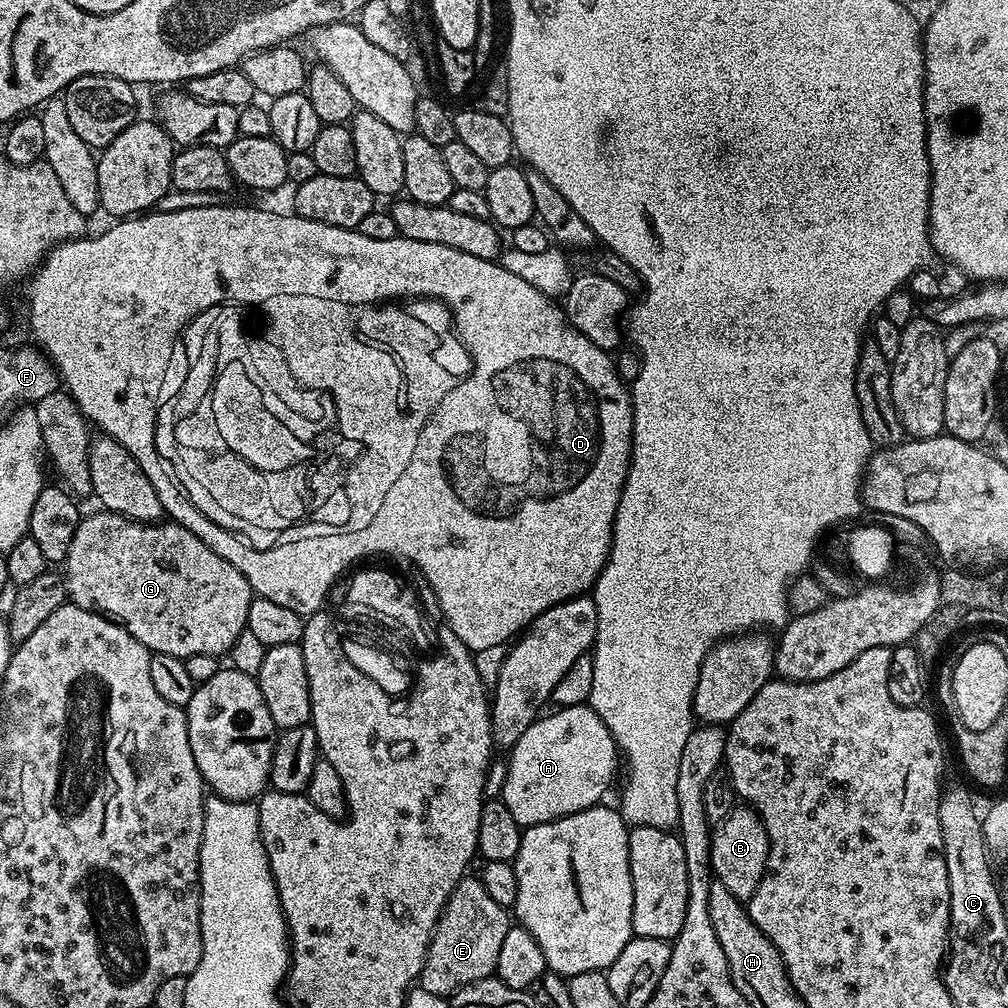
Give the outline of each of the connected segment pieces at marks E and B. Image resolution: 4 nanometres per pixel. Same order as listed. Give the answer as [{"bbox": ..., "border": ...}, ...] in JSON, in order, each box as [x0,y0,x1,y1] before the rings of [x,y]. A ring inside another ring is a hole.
[{"bbox":[418,874,510,997],"border":[[[466,874],[458,886],[454,886],[442,910],[440,921],[432,931],[426,962],[418,981],[419,987],[430,994],[451,997],[459,988],[484,980],[496,971],[498,954],[502,951],[502,942],[510,926],[510,912],[509,909],[498,906],[494,898],[490,898],[490,890],[486,890],[479,875],[472,875]]]},{"bbox":[710,806,768,902],"border":[[[736,806],[724,821],[715,825],[710,862],[714,879],[722,882],[734,898],[745,902],[752,899],[768,868],[768,835],[755,808]]]}]

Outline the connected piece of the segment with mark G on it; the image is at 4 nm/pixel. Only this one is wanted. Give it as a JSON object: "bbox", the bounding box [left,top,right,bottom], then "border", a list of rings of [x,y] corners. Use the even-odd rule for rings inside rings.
{"bbox":[62,510,254,658],"border":[[[96,510],[93,516],[85,515],[81,519],[78,530],[74,530],[74,542],[70,542],[68,556],[64,559],[62,575],[64,585],[68,587],[68,600],[71,603],[91,612],[98,612],[101,616],[106,616],[114,623],[122,625],[130,634],[134,634],[134,638],[138,638],[138,642],[142,642],[142,646],[146,646],[154,654],[161,652],[181,658],[194,654],[210,654],[220,658],[223,657],[223,652],[224,655],[231,653],[234,642],[238,640],[238,634],[242,634],[247,629],[250,602],[254,599],[250,582],[246,582],[246,578],[242,578],[242,574],[234,570],[234,566],[230,566],[226,558],[218,558],[218,554],[214,554],[210,546],[198,542],[198,538],[194,538],[194,534],[190,534],[190,530],[186,530],[181,524],[171,522],[140,524],[137,520],[127,520],[126,517],[107,510]]]}

